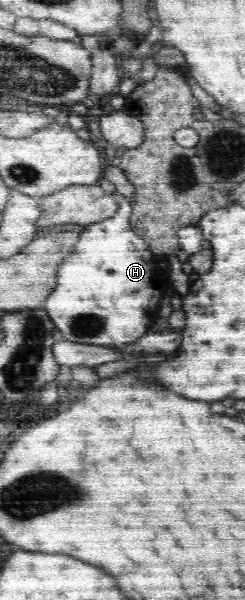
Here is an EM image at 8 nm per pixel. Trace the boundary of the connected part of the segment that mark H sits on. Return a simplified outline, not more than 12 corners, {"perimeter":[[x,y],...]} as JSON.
{"perimeter":[[128,200],[79,233],[41,306],[68,341],[124,345],[160,308]]}

